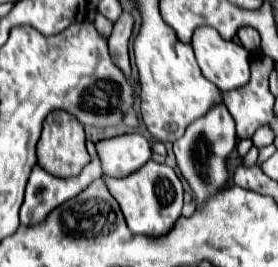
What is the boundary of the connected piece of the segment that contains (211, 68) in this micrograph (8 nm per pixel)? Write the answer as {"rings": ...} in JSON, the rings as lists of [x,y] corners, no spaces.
{"rings":[[[199,27],[191,45],[203,75],[223,93],[249,83],[249,51],[243,45],[225,41],[211,27]]]}

